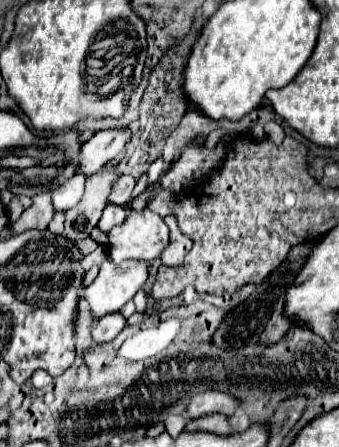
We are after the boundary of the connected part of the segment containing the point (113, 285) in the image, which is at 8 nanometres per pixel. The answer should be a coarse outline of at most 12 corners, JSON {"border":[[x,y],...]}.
{"border":[[106,260],[84,290],[92,318],[118,312],[144,286],[148,264]]}

